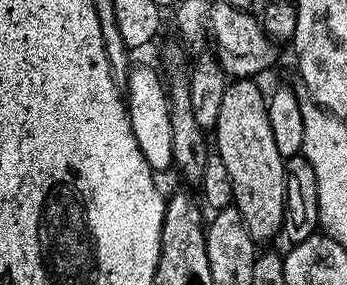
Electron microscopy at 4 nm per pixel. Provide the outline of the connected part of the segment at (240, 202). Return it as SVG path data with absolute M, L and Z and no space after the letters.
M238 79L228 84L215 128L215 153L223 157L223 165L227 165L227 173L231 173L232 206L243 217L254 244L265 245L261 243L282 234L286 160L275 146L275 136L271 133L266 92L261 92L255 84L253 79Z

